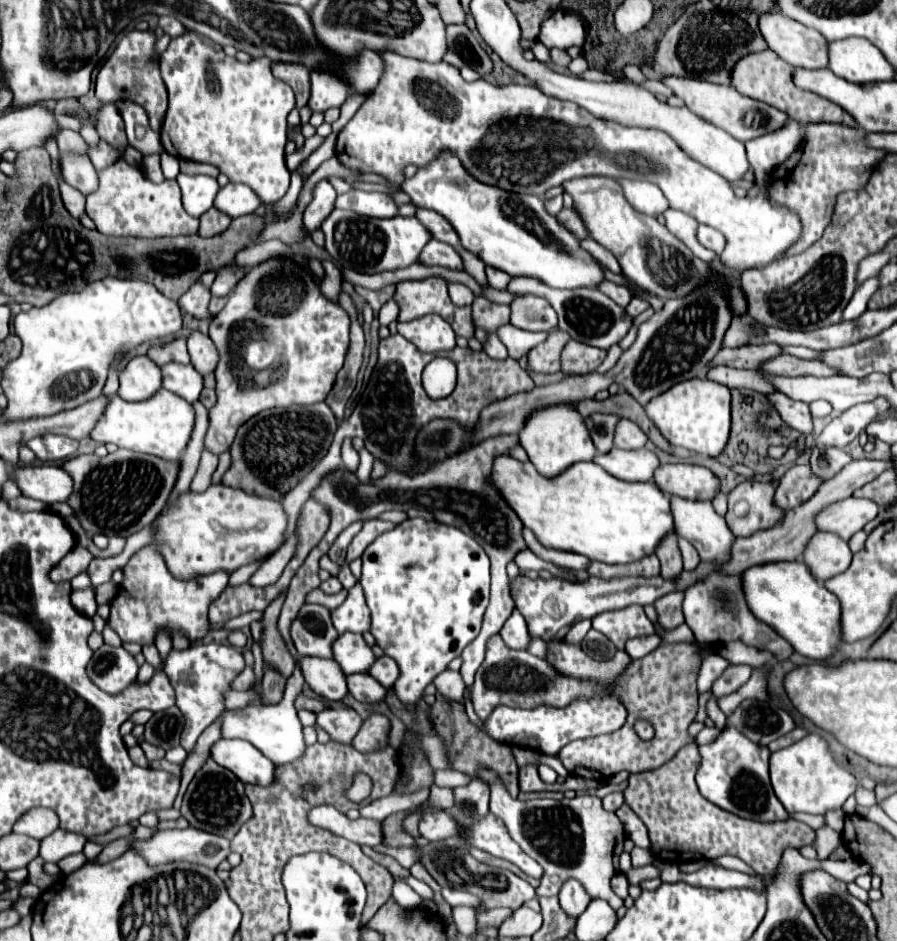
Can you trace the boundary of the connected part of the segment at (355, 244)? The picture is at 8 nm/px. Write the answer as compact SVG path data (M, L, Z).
M333 210L323 222L323 232L331 258L363 274L377 274L411 266L417 262L417 256L425 248L427 240L433 238L417 218L395 216L391 220L375 220L357 216L351 210Z

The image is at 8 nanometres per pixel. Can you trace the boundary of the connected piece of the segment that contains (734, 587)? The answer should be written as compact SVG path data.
M713 572L705 580L687 588L685 602L683 602L683 614L685 614L687 626L693 630L695 638L701 642L717 642L717 644L723 642L725 644L731 640L741 640L759 650L773 652L777 660L787 660L793 654L793 646L787 640L783 640L771 626L757 620L749 612L743 590L741 590L739 576L725 576L721 572Z

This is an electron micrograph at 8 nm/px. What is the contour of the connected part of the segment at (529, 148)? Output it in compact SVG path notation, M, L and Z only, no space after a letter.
M381 52L381 56L385 60L383 78L379 80L373 94L365 100L365 104L337 136L335 154L339 162L349 170L357 170L363 174L375 172L383 176L389 184L399 188L405 180L403 170L407 164L423 168L431 160L437 160L439 152L449 150L459 156L463 168L467 168L467 172L471 172L475 180L503 188L507 192L533 194L539 198L543 198L549 188L561 186L563 182L579 176L597 174L609 178L647 180L663 190L673 210L681 210L693 216L699 224L707 224L727 238L727 246L721 254L721 260L727 268L739 274L747 268L767 266L789 246L793 246L801 236L799 218L789 208L771 204L767 182L761 184L761 194L757 198L737 198L723 176L689 158L671 140L671 136L661 130L629 128L611 120L601 120L573 102L563 102L559 98L543 94L531 84L493 86L483 78L475 82L465 82L459 70L445 62L429 64L393 52Z

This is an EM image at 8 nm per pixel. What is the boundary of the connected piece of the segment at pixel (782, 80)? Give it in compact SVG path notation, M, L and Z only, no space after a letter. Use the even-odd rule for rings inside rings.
M763 50L763 52L755 52L751 56L743 56L743 60L739 60L739 64L735 64L735 68L731 70L731 86L737 92L741 92L743 96L749 96L753 100L767 102L773 108L779 108L781 112L785 112L789 118L793 118L799 124L837 122L837 124L845 124L845 126L857 126L853 116L847 114L841 106L837 106L837 104L833 104L833 102L829 102L829 100L825 100L813 92L799 90L791 80L791 66L787 62L783 62L771 50Z

